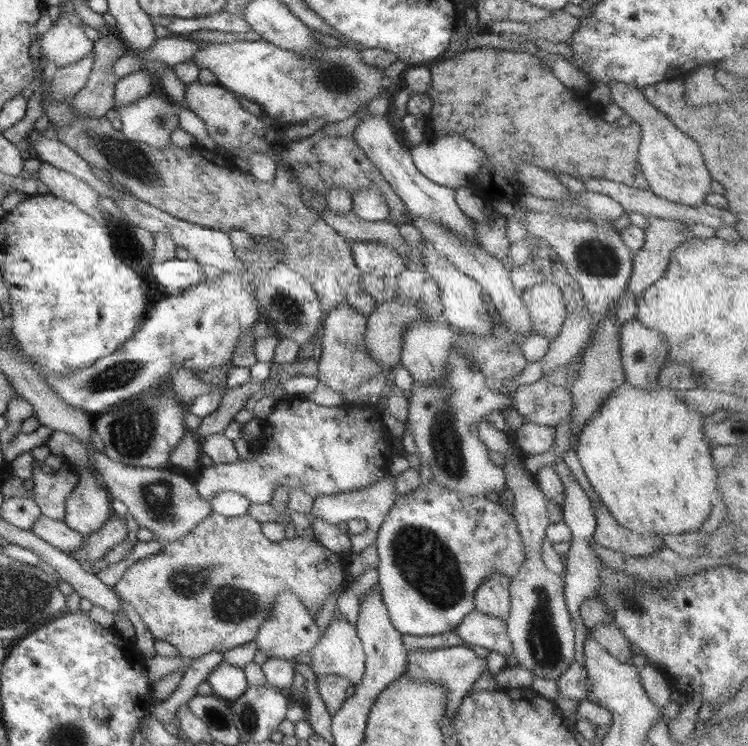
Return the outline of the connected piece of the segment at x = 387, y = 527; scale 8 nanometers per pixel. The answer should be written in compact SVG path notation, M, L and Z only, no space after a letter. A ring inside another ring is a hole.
M434 480L397 498L374 543L379 556L377 583L390 620L401 636L437 636L455 631L475 608L479 586L495 572L514 578L525 561L523 540L512 514L483 496L450 492Z

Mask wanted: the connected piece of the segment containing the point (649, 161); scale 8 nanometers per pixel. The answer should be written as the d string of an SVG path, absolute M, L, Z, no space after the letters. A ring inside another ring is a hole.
M612 81L609 84L612 102L641 127L641 143L638 160L642 172L649 182L649 190L660 198L686 206L698 206L705 202L705 196L712 192L713 178L703 158L700 145L682 132L662 111L656 110L646 100L641 89L629 84Z

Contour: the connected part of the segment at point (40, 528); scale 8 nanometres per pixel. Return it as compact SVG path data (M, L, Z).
M44 515L33 524L31 531L50 546L66 554L77 551L85 539L85 536L72 530L64 521L57 521Z

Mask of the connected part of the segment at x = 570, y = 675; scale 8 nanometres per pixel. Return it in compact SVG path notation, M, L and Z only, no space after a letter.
M574 659L556 681L557 694L550 701L557 704L557 700L560 698L571 698L578 702L591 698L591 685L587 677L587 670L584 668L585 666Z

